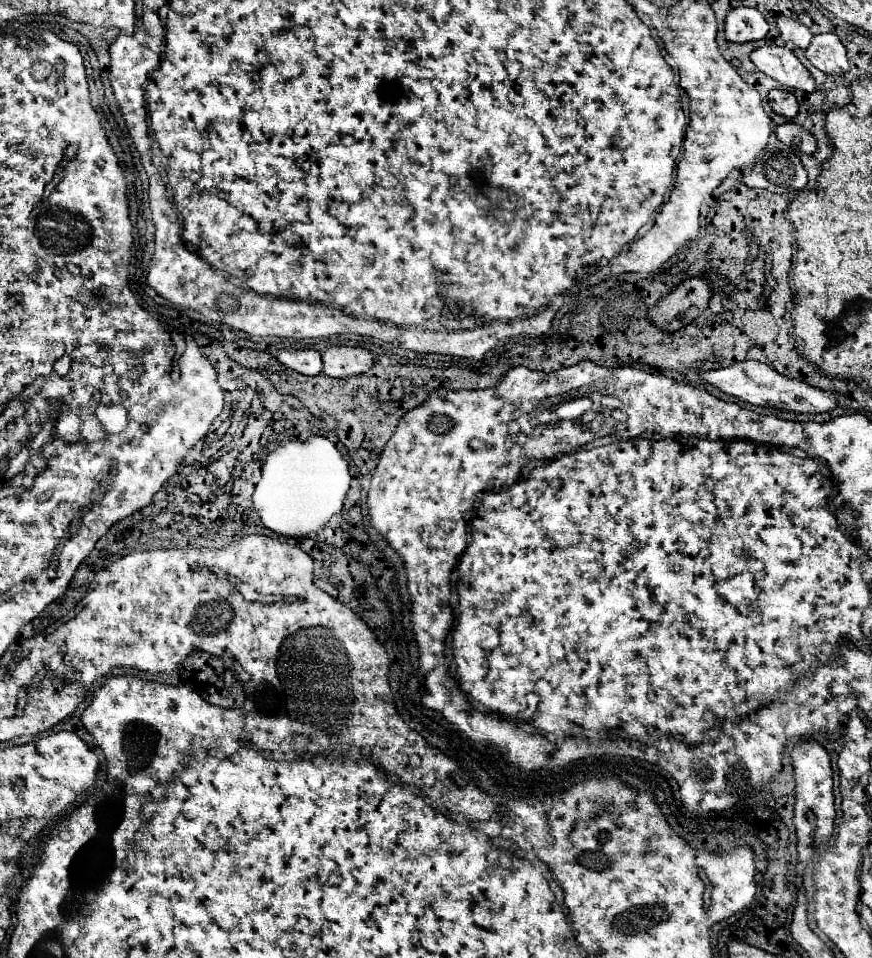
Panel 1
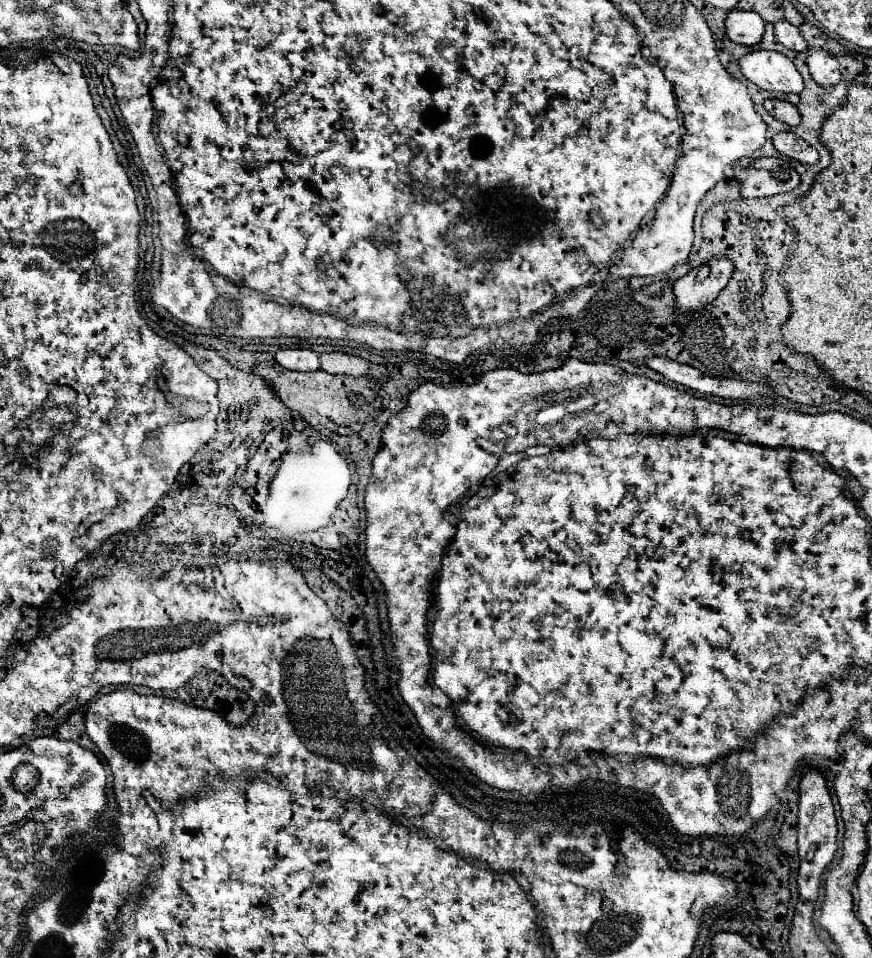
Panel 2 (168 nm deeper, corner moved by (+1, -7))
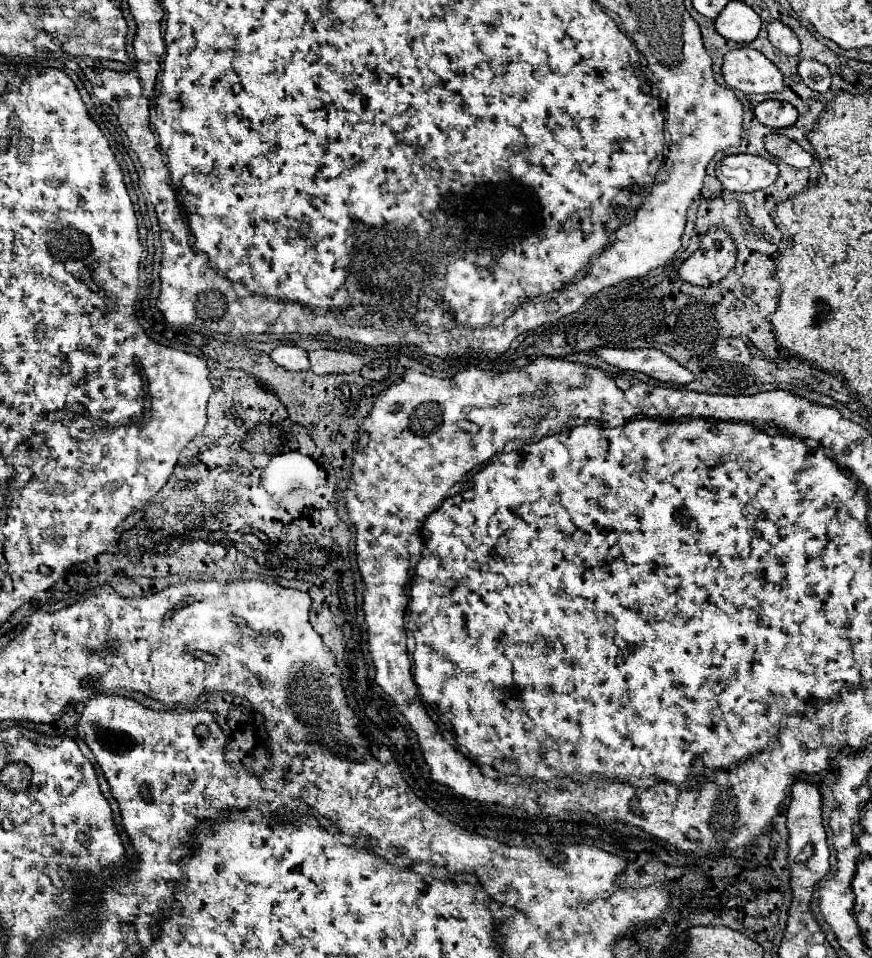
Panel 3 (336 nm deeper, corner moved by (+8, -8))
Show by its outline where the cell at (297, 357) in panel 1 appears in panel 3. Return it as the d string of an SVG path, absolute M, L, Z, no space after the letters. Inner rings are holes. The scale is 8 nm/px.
M277 346L271 354L275 364L285 370L309 370L309 358L303 348L297 346Z

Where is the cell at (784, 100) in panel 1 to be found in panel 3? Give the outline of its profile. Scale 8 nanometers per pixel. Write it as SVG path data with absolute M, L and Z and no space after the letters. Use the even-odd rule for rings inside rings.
M765 100L757 104L755 116L761 124L769 128L787 128L797 122L797 110L789 102L779 102L779 100Z

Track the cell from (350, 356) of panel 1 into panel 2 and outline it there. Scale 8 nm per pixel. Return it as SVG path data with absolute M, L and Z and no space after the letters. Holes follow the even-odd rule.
M322 353L320 367L332 375L352 375L362 377L368 371L368 361L348 353Z

